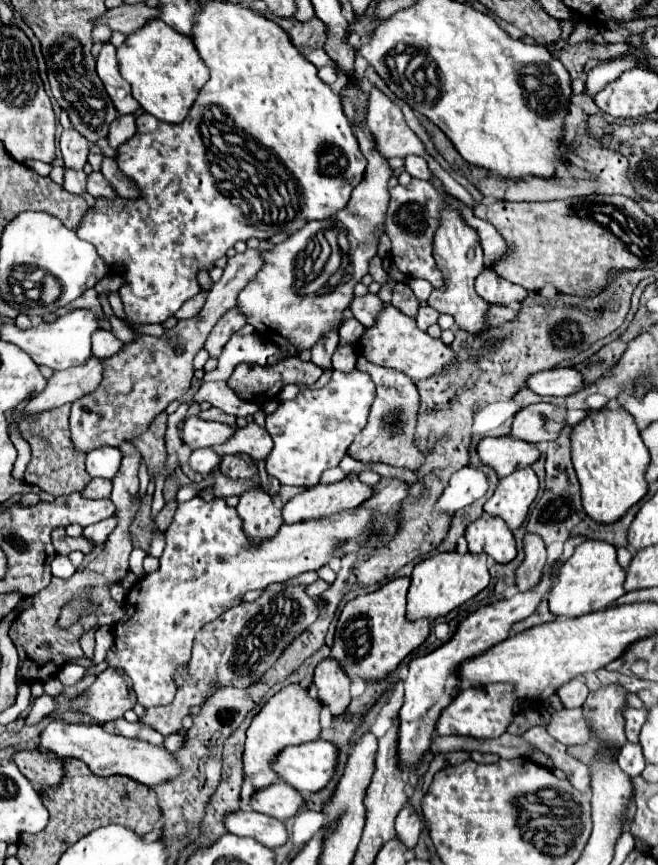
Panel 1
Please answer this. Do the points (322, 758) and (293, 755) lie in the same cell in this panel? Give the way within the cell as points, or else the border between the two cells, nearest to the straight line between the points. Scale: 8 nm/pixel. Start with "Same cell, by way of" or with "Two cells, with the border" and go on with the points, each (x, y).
Same cell, by way of (308, 759)

